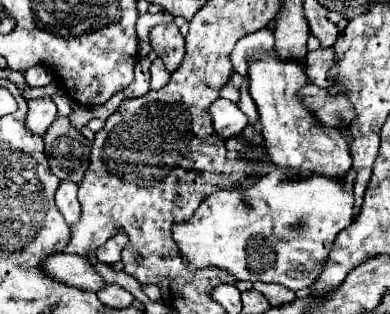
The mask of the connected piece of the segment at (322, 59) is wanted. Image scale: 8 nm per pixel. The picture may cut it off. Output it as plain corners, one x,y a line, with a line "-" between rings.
333,47
329,49
317,49
317,51
311,51
307,55
307,77
309,77
309,83
317,85
317,87
329,87
333,85
333,77
329,75
329,69
333,67

